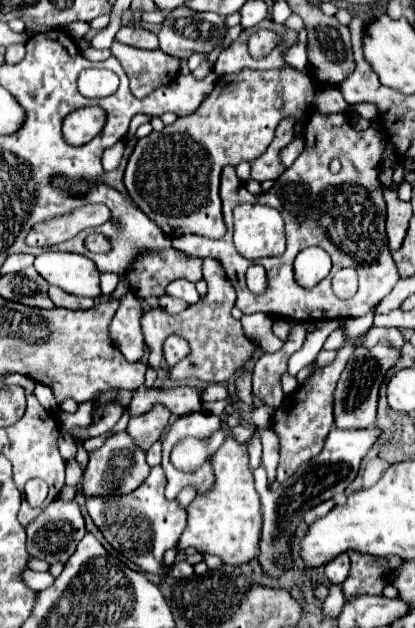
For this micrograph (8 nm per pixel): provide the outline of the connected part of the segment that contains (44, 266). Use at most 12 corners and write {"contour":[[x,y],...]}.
{"contour":[[44,251],[36,271],[66,293],[100,297],[96,265],[64,251]]}

